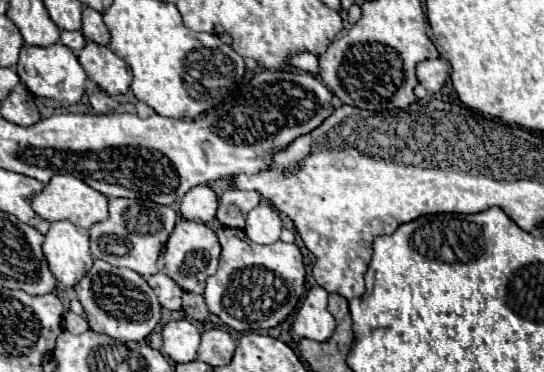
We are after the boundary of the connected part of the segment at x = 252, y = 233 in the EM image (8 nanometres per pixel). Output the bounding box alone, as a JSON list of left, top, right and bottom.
[244,202,282,246]

